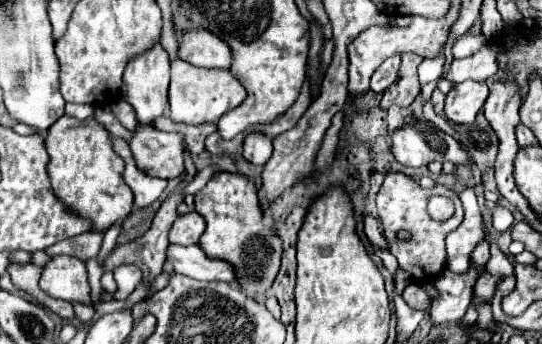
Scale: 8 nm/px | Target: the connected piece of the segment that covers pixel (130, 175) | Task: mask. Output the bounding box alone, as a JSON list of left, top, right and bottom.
[110,135,168,207]

